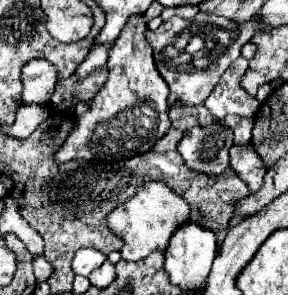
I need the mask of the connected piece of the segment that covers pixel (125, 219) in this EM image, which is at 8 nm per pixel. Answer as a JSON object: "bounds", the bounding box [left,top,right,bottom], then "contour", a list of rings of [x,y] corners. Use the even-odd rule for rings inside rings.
{"bounds":[107,182,189,260],"contour":[[[147,182],[137,190],[133,198],[129,198],[125,204],[117,206],[113,212],[107,214],[109,230],[123,240],[121,256],[123,260],[141,260],[149,256],[153,250],[165,250],[171,234],[177,226],[185,224],[189,216],[189,204],[177,196],[167,184],[163,182]]]}

